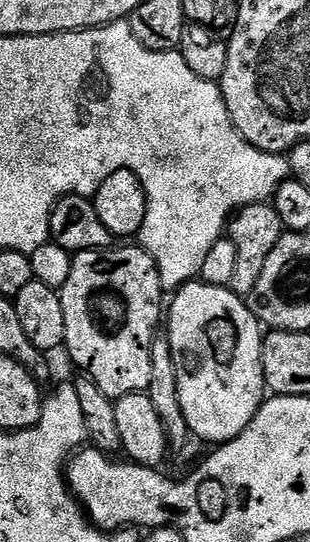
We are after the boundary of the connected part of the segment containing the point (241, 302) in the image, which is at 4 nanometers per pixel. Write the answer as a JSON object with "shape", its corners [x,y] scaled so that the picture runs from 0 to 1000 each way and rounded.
{"shape":[[[629,518],[577,530],[552,552],[561,554],[542,559],[542,631],[568,673],[568,710],[581,718],[581,755],[594,755],[594,777],[606,777],[616,804],[642,803],[674,821],[748,814],[800,792],[865,729],[845,672],[848,598],[806,574],[806,559],[739,530]]]}

